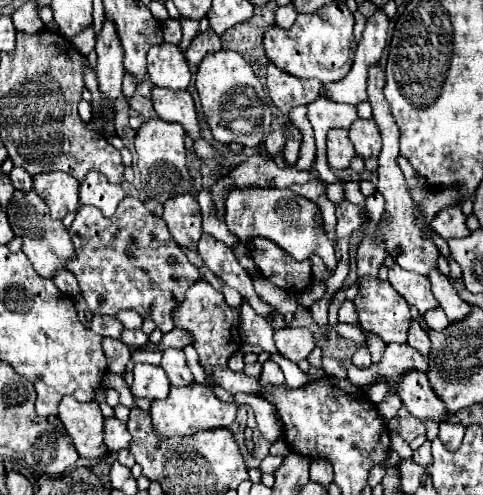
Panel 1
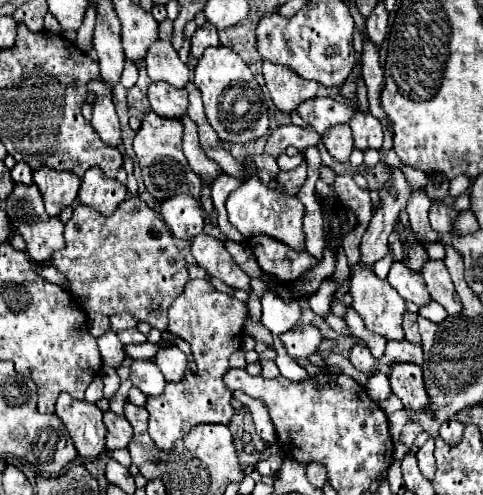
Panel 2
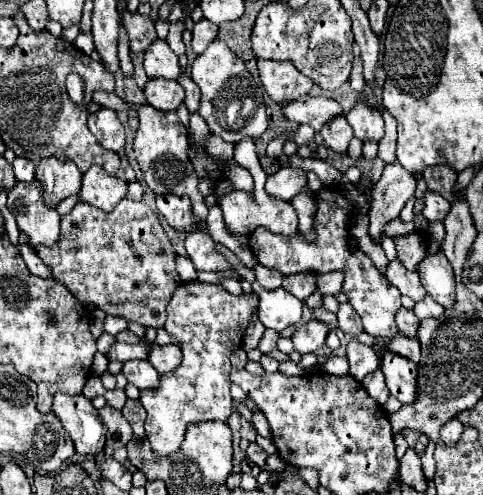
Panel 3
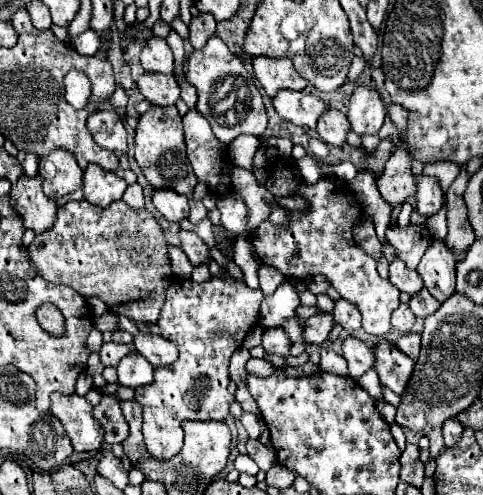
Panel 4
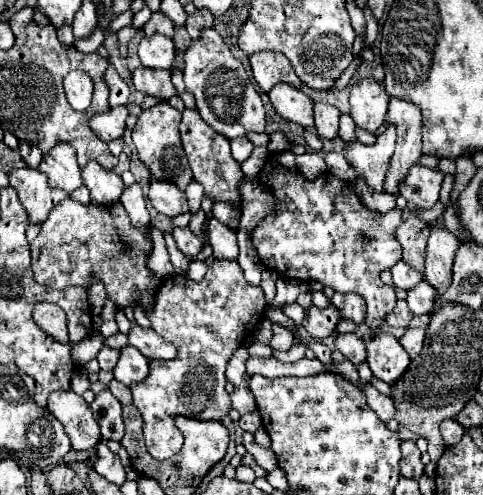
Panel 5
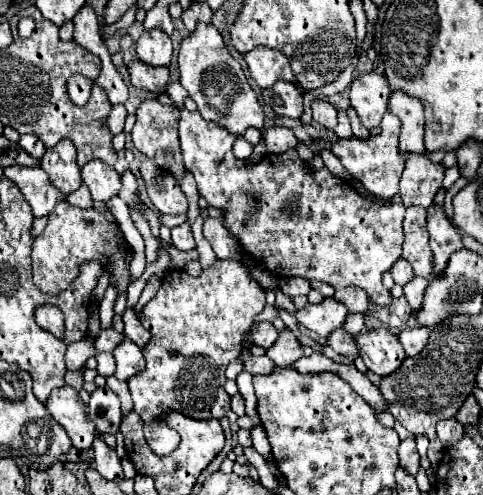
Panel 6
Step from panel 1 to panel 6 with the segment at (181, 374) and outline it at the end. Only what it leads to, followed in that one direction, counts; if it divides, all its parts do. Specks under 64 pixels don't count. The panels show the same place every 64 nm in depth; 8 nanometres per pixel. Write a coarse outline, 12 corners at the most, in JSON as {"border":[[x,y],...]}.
{"border":[[134,306],[122,314],[124,336],[142,348],[148,332]]}

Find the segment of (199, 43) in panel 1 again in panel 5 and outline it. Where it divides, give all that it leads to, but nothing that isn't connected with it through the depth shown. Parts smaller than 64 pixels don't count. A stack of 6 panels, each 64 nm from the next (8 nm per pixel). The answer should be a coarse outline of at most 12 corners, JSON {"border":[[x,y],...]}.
{"border":[[208,8],[188,16],[186,30],[196,40],[202,28],[214,22]]}

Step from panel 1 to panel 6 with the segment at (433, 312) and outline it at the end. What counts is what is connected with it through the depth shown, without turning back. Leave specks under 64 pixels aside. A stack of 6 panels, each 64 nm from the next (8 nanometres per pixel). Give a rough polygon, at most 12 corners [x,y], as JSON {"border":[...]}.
{"border":[[426,278],[404,284],[404,296],[412,310],[420,308]]}

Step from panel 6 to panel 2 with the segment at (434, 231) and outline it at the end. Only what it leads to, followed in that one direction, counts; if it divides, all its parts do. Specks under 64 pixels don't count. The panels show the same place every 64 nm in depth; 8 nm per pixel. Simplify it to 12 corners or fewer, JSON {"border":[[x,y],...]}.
{"border":[[444,260],[420,270],[432,300],[448,314],[460,312],[460,298]]}

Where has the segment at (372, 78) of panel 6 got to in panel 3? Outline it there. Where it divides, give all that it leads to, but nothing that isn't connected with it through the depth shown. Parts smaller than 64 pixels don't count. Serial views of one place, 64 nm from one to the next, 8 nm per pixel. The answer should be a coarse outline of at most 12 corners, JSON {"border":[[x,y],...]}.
{"border":[[362,98],[346,114],[354,136],[380,140],[384,136],[382,110]]}

